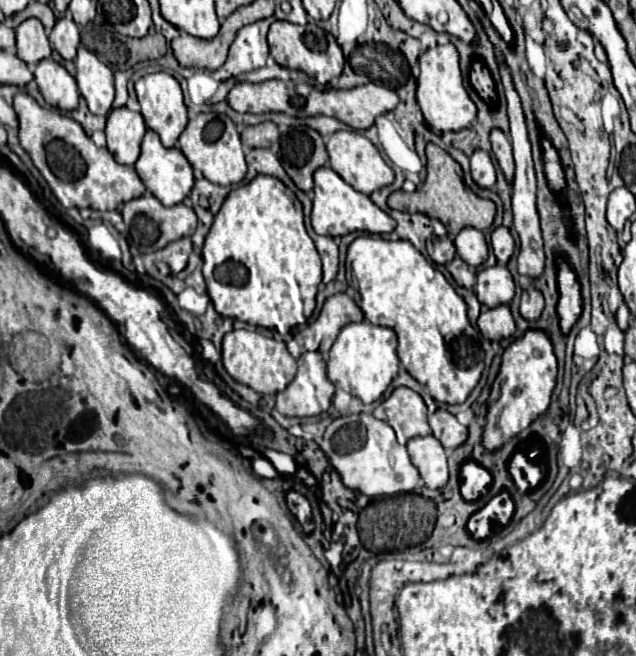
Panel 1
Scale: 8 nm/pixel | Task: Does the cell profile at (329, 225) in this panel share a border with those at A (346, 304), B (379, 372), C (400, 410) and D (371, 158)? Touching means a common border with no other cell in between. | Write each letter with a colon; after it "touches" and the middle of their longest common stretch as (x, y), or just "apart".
A: apart
B: apart
C: apart
D: touches (345, 181)

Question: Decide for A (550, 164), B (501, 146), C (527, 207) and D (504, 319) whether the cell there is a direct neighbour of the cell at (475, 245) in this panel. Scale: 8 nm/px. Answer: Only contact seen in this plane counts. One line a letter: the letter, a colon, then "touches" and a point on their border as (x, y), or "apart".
A: apart
B: apart
C: apart
D: apart

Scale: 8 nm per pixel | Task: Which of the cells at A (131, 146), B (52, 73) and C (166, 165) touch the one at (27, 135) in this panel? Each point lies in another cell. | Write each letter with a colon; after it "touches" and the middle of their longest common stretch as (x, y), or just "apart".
A: touches (116, 160)
B: touches (57, 110)
C: touches (140, 178)

